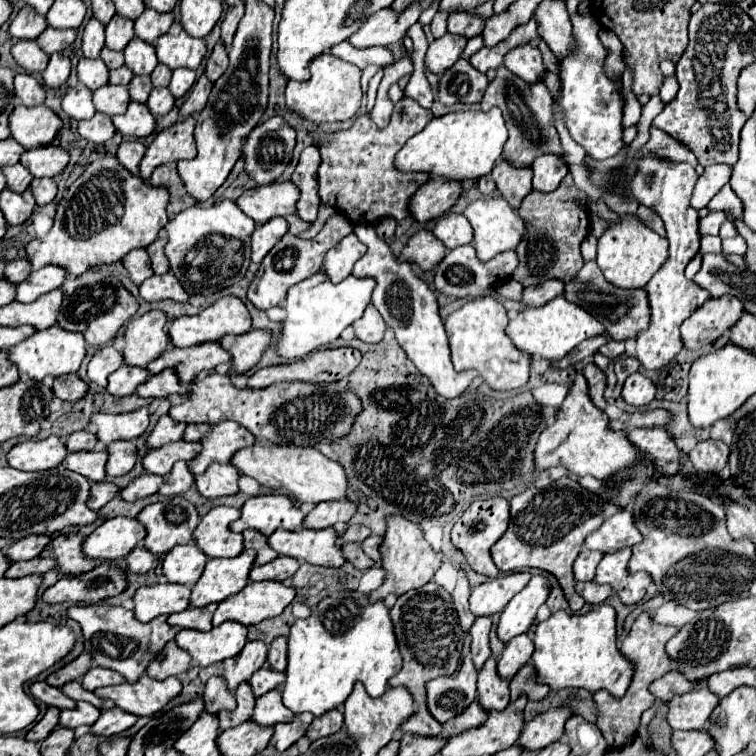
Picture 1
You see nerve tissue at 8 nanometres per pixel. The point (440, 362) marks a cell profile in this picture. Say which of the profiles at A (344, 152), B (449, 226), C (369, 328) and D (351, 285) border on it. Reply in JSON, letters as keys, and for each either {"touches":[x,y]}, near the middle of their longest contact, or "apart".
{"A":{"touches":[365,223]},"B":"apart","C":{"touches":[380,314]},"D":{"touches":[366,277]}}

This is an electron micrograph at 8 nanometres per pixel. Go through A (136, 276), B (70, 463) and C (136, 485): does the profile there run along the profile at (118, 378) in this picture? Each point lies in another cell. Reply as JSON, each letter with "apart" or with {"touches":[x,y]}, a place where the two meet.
{"A":"apart","B":"apart","C":"apart"}

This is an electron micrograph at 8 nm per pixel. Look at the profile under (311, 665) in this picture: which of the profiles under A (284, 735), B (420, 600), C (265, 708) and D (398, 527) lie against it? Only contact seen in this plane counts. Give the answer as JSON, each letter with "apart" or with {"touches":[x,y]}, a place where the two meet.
{"A":{"touches":[305,712]},"B":{"touches":[396,646]},"C":{"touches":[283,704]},"D":{"touches":[373,602]}}

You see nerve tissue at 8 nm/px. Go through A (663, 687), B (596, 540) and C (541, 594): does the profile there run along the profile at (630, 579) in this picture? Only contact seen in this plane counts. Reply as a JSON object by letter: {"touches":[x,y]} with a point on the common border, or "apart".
{"A":"apart","B":{"touches":[617,550]},"C":"apart"}

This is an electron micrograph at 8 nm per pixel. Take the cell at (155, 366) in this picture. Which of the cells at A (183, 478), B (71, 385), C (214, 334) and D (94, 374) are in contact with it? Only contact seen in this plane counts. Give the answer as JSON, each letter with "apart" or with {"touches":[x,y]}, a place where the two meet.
{"A":"apart","B":"apart","C":{"touches":[194,345]},"D":"apart"}

